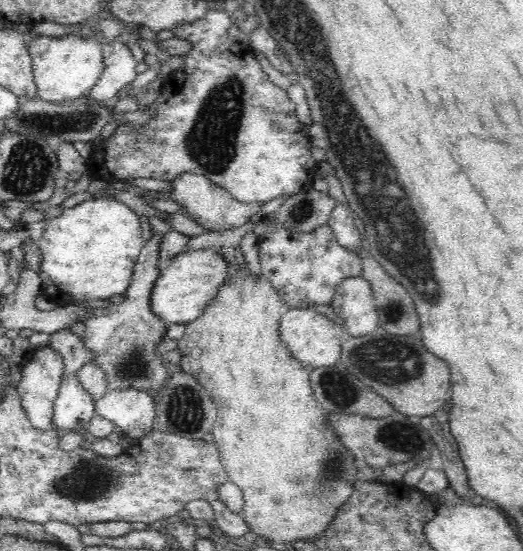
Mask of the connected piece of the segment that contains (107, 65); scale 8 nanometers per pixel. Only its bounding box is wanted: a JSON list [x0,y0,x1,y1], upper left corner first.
[87,41,137,104]

